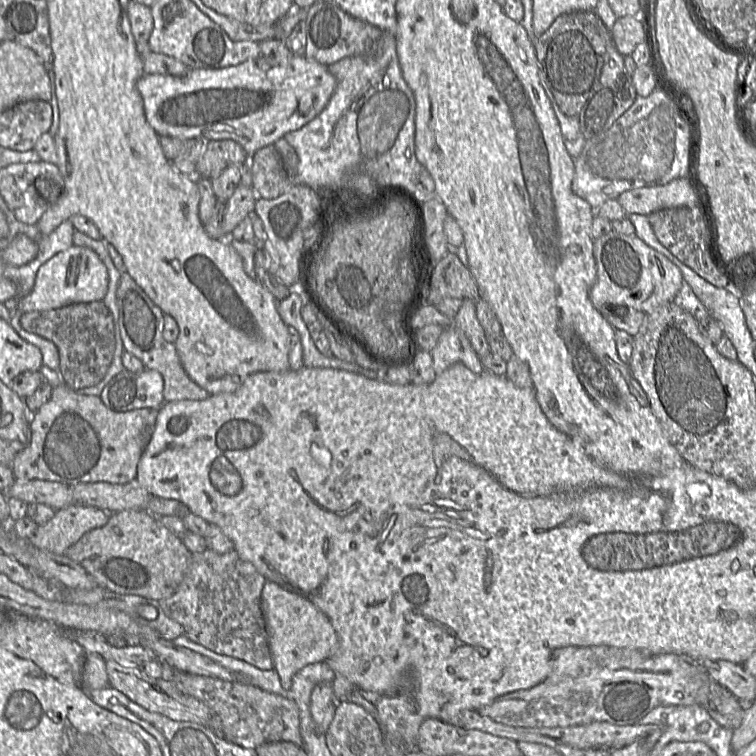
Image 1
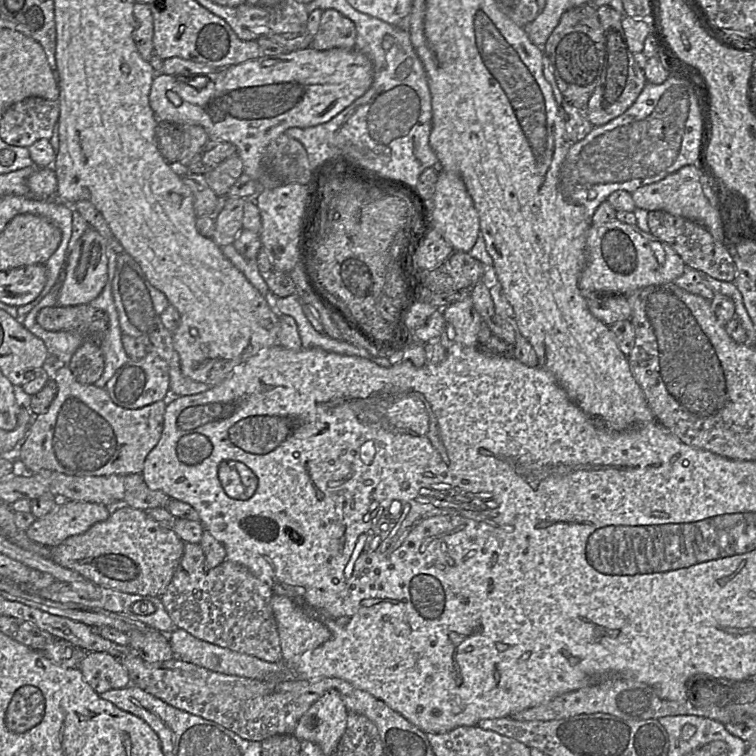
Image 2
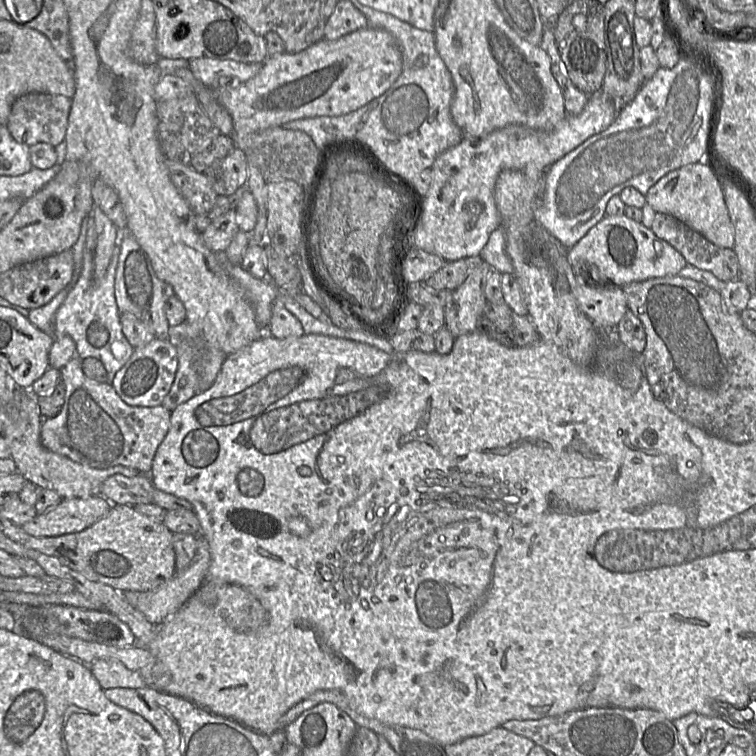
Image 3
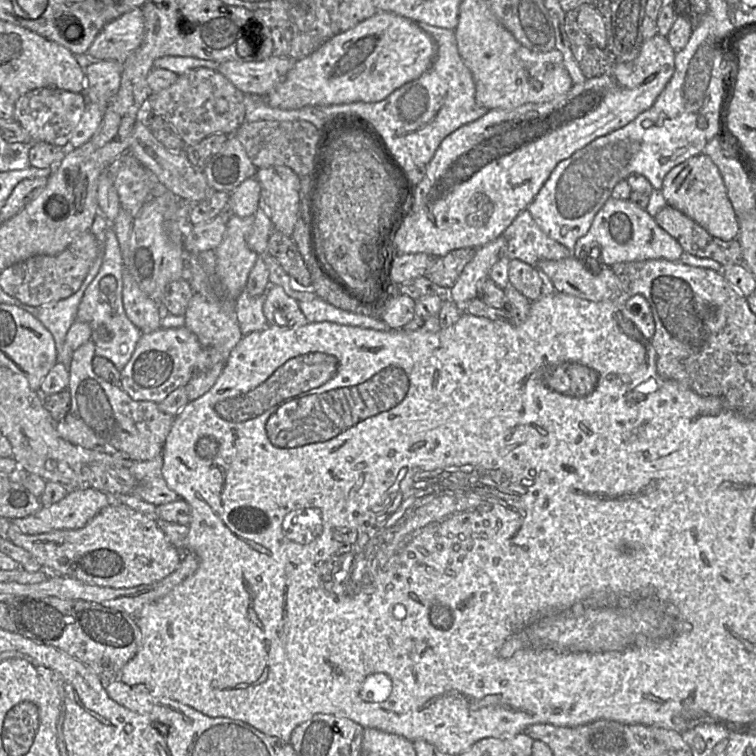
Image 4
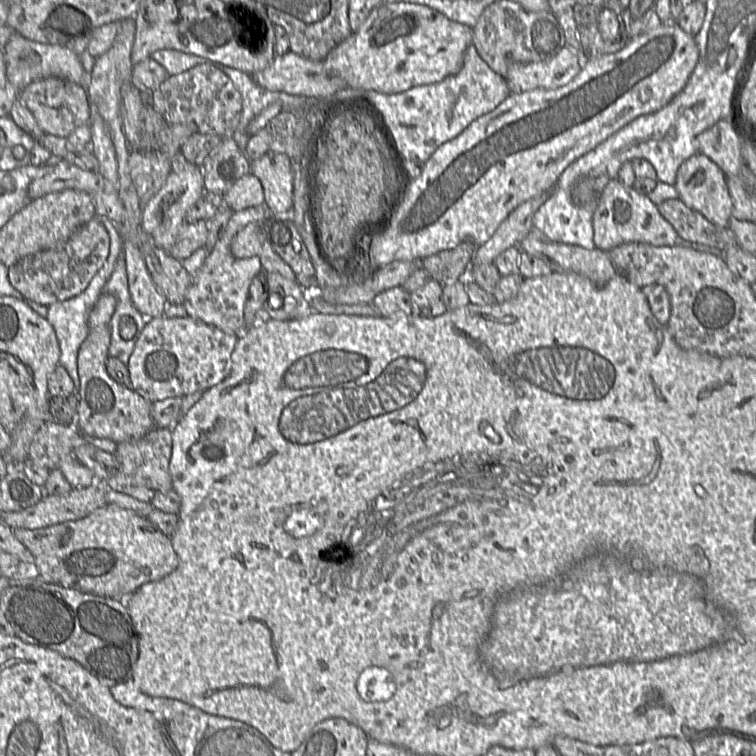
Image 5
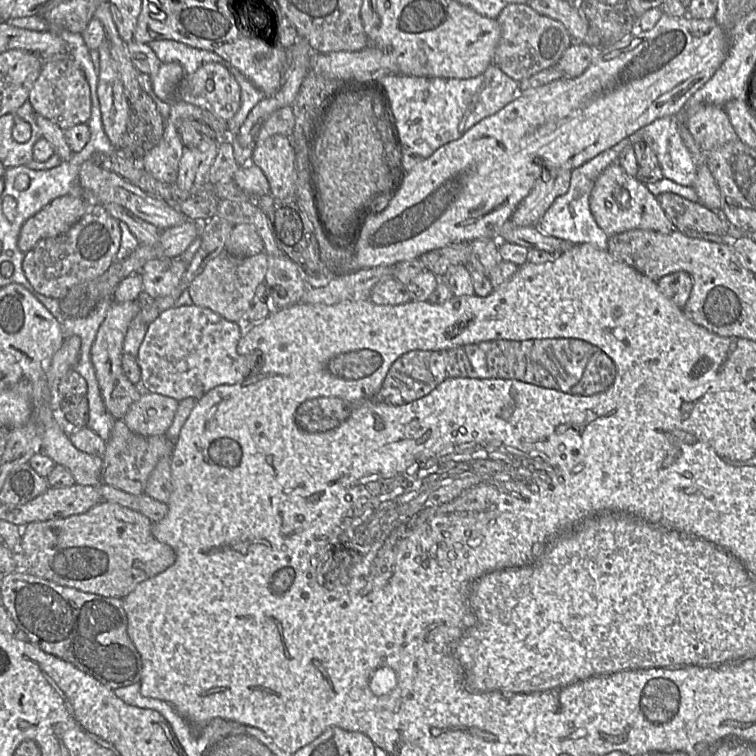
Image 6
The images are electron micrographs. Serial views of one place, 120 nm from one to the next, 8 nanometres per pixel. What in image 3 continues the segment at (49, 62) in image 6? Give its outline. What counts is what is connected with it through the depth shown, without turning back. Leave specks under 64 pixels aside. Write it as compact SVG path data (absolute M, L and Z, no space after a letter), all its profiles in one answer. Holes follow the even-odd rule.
M26 93L13 102L10 115L5 123L8 131L18 143L32 146L49 143L54 147L65 140L71 98L49 93Z

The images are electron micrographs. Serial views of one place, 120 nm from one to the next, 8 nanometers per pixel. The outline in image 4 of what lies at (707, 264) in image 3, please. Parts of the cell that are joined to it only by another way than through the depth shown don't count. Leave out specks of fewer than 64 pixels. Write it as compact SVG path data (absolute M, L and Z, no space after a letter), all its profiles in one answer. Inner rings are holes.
M669 205L661 209L654 219L679 242L685 252L713 259L723 267L742 263L741 246L737 238L729 241L716 238L683 212Z

